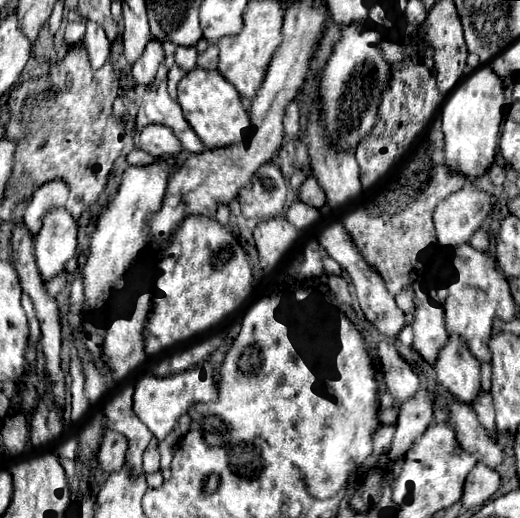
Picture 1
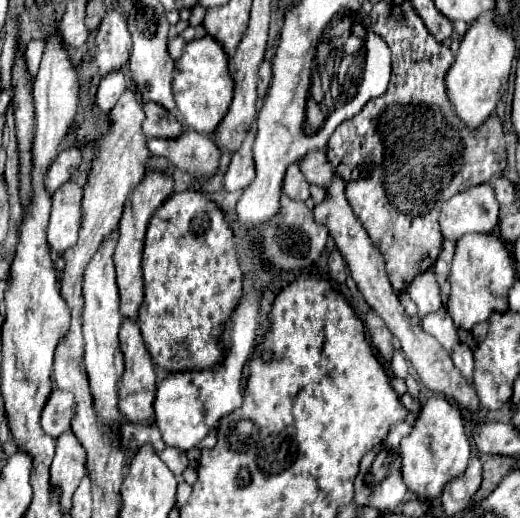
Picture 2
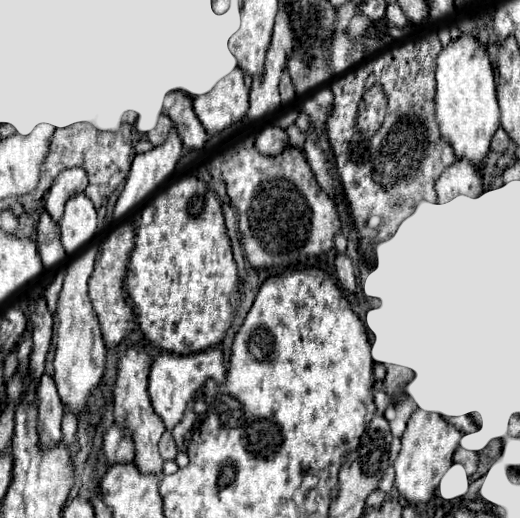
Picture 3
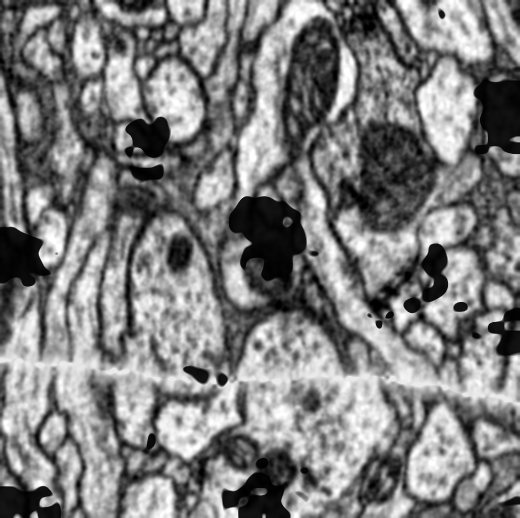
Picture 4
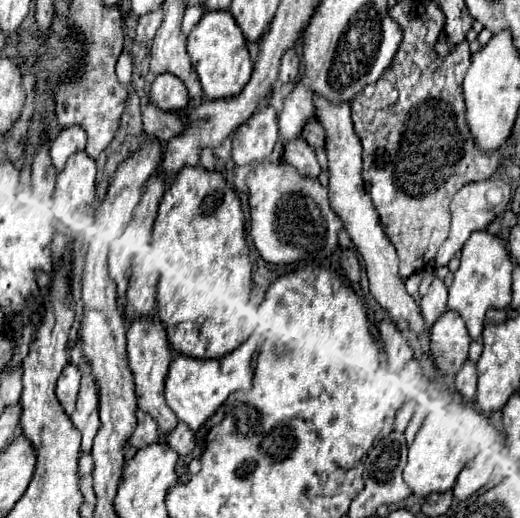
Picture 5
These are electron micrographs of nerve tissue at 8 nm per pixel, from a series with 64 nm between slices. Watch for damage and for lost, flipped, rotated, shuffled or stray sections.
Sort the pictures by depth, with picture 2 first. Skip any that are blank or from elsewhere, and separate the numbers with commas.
2, 4, 5, 1, 3

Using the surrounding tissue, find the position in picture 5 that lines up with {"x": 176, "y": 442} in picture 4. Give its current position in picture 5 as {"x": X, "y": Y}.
{"x": 184, "y": 408}

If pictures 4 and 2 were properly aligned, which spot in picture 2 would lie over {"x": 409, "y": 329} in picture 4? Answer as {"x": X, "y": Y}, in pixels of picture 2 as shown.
{"x": 433, "y": 321}

